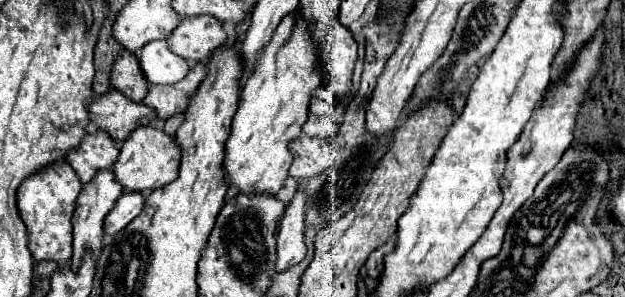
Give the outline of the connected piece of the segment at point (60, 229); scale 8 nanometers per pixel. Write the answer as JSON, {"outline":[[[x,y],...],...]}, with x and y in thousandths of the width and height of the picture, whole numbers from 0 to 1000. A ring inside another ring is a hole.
{"outline":[[[90,542],[74,576],[54,582],[29,630],[29,710],[48,785],[48,845],[58,879],[90,879],[106,892],[115,872],[115,724],[122,710],[122,670],[131,643],[122,576],[109,542]]]}

